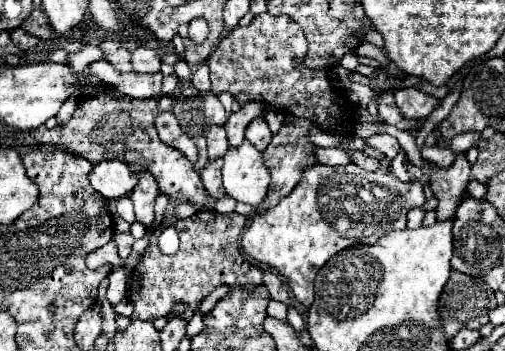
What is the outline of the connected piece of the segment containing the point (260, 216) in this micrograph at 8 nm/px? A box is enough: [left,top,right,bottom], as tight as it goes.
[242,163,426,309]

